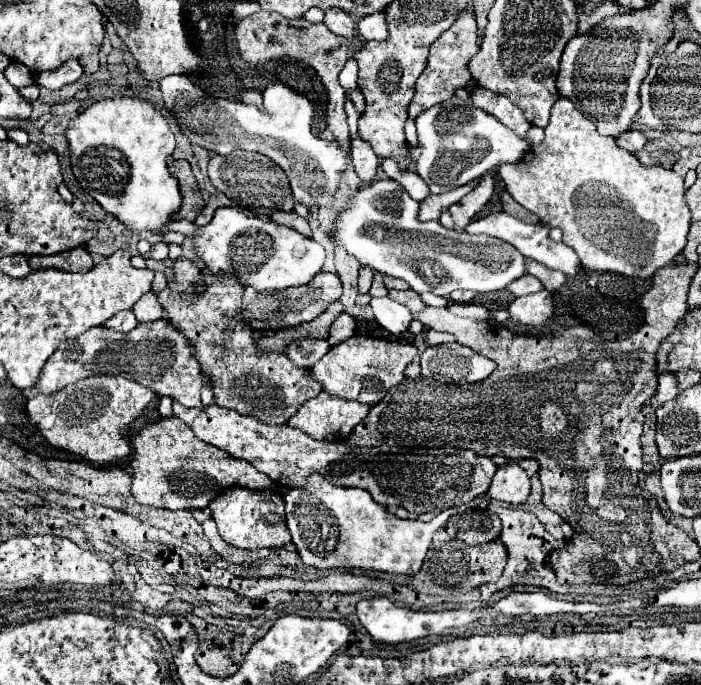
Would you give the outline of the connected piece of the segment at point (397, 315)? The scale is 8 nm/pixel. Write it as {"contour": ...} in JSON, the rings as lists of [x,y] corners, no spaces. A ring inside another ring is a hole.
{"contour":[[[388,296],[384,298],[372,298],[370,300],[370,308],[376,316],[376,322],[386,328],[390,334],[402,334],[408,330],[410,322],[412,322],[412,314],[406,306],[390,300]]]}

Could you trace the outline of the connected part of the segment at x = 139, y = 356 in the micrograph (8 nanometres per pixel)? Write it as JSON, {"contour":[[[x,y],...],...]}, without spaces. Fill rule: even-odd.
{"contour":[[[160,318],[150,324],[138,324],[128,334],[114,332],[104,326],[96,326],[80,334],[80,338],[76,340],[62,342],[56,354],[52,354],[52,358],[44,364],[44,372],[40,374],[36,388],[38,392],[50,394],[76,380],[98,374],[124,376],[128,380],[134,380],[150,388],[156,394],[170,396],[188,408],[204,408],[200,400],[200,390],[204,386],[202,370],[200,370],[200,362],[196,362],[194,346],[166,318]]]}

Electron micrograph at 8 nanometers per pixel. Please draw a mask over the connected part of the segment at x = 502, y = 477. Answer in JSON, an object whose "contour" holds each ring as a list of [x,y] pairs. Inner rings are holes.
{"contour":[[[514,462],[500,466],[492,478],[488,496],[514,506],[524,504],[530,496],[530,476]]]}

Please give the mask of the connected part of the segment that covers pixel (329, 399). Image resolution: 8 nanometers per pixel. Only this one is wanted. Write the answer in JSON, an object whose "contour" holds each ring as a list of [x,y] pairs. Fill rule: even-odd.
{"contour":[[[320,392],[316,398],[310,398],[292,420],[288,420],[288,426],[306,432],[314,440],[344,442],[354,426],[364,420],[368,410],[370,406],[360,402]]]}

